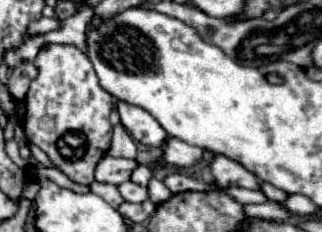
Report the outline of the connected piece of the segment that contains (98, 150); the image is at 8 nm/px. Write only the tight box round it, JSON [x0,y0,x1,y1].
[24,45,114,185]

